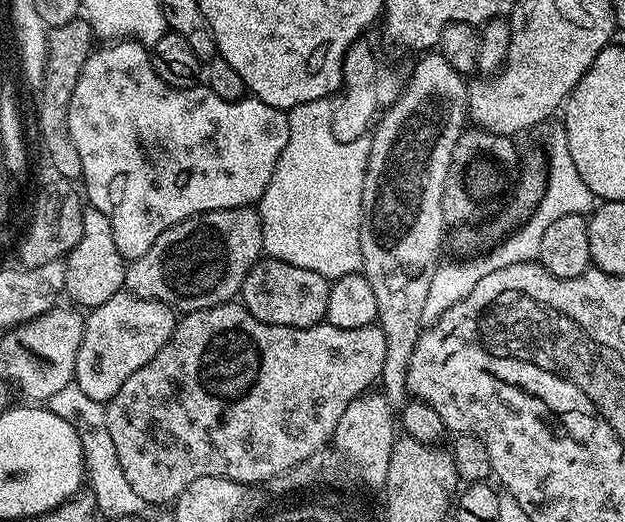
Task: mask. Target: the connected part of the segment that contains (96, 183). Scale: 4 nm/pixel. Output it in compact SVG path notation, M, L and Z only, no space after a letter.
M114 41L100 47L91 50L88 61L76 81L76 89L72 93L68 109L68 129L76 145L76 153L80 153L82 166L80 183L81 186L86 186L85 198L89 206L100 209L110 219L112 237L116 237L116 249L120 249L123 259L127 261L139 259L141 255L148 253L148 249L152 249L160 233L164 233L172 225L183 223L186 219L205 215L207 211L248 207L261 200L263 193L268 189L268 181L276 169L276 161L280 153L284 153L284 145L288 141L290 121L283 108L273 107L253 97L241 99L239 103L229 103L216 97L216 93L212 93L205 85L189 87L187 91L175 91L173 87L162 83L160 77L156 77L156 69L152 69L149 50L143 44L137 41Z

